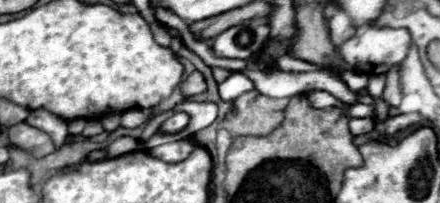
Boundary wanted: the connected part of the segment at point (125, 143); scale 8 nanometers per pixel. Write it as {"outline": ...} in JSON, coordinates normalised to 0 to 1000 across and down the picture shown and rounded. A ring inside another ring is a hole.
{"outline":[[[273,670],[273,680],[264,680],[259,700],[250,700],[250,709],[236,729],[236,749],[241,749],[241,768],[259,778],[259,768],[277,768],[277,759],[305,749],[305,739],[314,729],[314,709],[318,709],[318,690],[309,690],[309,680],[300,680],[300,670]]]}

